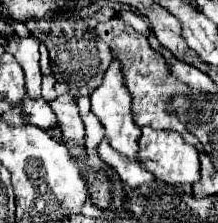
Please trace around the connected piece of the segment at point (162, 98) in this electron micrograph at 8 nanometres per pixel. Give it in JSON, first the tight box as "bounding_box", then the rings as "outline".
{"bounding_box":[96,17,202,151],"outline":[[[114,17],[106,23],[98,23],[96,27],[96,35],[108,43],[108,47],[112,49],[112,53],[116,55],[116,59],[120,59],[124,63],[124,79],[126,79],[126,87],[132,93],[132,113],[134,113],[134,121],[138,127],[152,127],[152,129],[168,129],[168,131],[176,131],[184,137],[186,143],[194,145],[198,151],[202,151],[200,141],[190,135],[186,131],[186,127],[166,111],[168,107],[168,97],[172,97],[174,93],[188,93],[188,87],[184,83],[180,83],[176,77],[172,77],[172,73],[166,67],[166,61],[160,53],[156,53],[154,49],[150,49],[146,35],[136,33],[128,23],[124,23],[120,17]]]}

